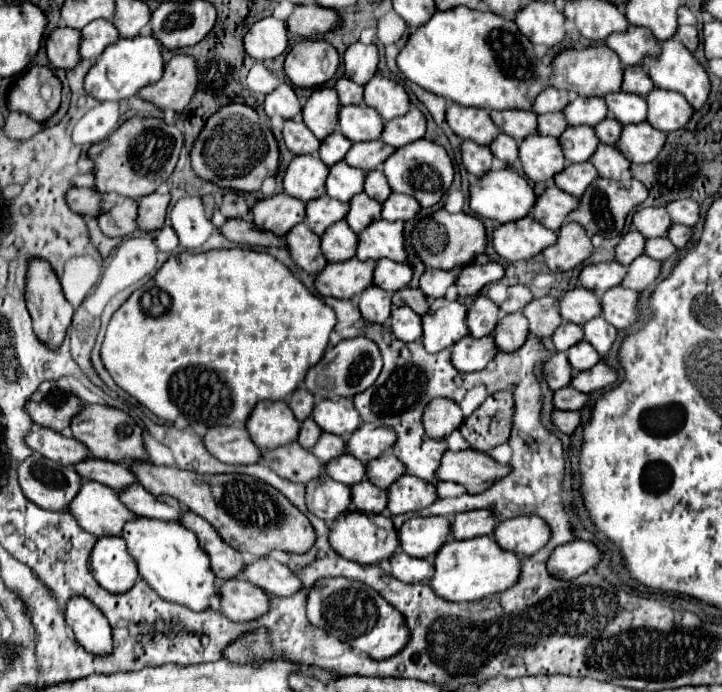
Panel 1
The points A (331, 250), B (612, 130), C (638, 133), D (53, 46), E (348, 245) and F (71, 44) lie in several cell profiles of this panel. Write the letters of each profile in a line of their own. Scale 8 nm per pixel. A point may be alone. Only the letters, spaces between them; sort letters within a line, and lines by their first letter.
A E
B
C
D F

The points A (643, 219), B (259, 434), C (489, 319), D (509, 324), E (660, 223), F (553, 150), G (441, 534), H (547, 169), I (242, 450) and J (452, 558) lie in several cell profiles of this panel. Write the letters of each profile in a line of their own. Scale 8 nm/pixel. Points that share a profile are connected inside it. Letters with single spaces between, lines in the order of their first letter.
A E
B
C
D
F H
G
I
J

